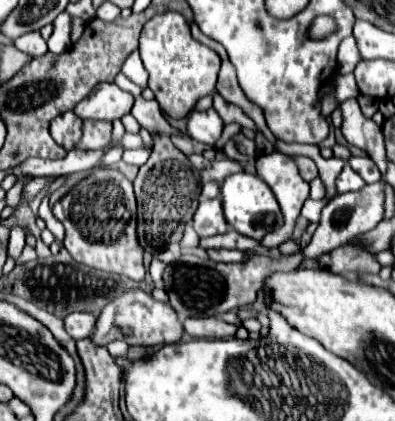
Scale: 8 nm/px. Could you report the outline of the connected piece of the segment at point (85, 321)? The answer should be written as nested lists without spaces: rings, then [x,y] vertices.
[[[70,313],[64,319],[64,323],[66,323],[68,333],[78,341],[78,339],[86,339],[92,335],[96,327],[96,317],[92,313]]]

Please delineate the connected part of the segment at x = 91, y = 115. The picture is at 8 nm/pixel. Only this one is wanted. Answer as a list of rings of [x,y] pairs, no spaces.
[[[100,83],[92,89],[88,97],[84,97],[76,107],[74,113],[82,119],[106,119],[116,121],[130,113],[134,105],[134,97],[122,91],[116,83]]]

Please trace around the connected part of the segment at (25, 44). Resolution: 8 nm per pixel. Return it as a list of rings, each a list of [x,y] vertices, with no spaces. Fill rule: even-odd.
[[[40,31],[24,33],[22,37],[18,37],[18,39],[14,41],[14,45],[16,45],[20,51],[24,51],[24,53],[32,53],[32,57],[40,57],[40,55],[44,55],[44,53],[48,51],[46,41],[42,39]]]

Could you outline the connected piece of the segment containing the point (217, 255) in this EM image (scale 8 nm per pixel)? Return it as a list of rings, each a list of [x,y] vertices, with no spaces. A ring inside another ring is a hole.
[[[208,249],[208,257],[212,261],[222,261],[222,263],[236,263],[236,261],[244,261],[244,253],[242,251],[230,251],[230,249]]]

